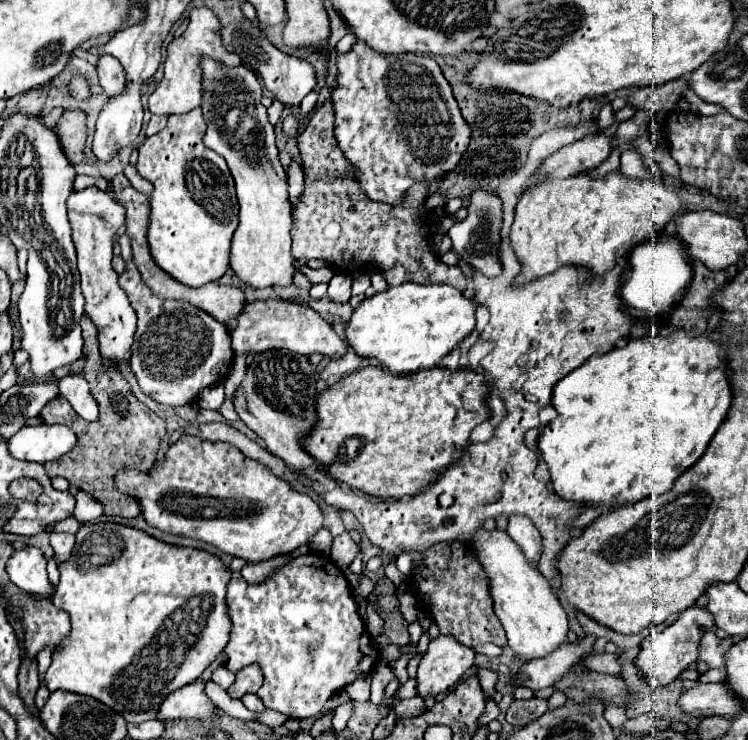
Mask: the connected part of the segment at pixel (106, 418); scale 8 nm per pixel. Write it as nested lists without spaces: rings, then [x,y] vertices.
[[[83,315],[81,321],[81,331],[83,331],[83,355],[87,357],[85,367],[83,367],[83,377],[91,385],[91,395],[95,397],[99,405],[99,419],[89,423],[81,419],[67,399],[61,395],[51,399],[43,409],[41,409],[41,421],[45,425],[65,425],[73,429],[77,435],[75,447],[65,453],[65,457],[59,457],[57,461],[49,461],[45,465],[45,471],[49,477],[61,475],[65,477],[71,485],[77,489],[89,493],[95,501],[103,505],[103,515],[121,515],[127,519],[133,519],[139,515],[139,507],[131,497],[125,497],[123,493],[117,493],[113,485],[113,473],[121,467],[135,467],[141,471],[147,471],[155,465],[157,449],[161,439],[165,437],[165,421],[159,419],[155,413],[151,413],[129,389],[129,383],[123,379],[123,375],[109,363],[103,361],[101,351],[99,351],[99,341],[97,341],[97,327],[95,323]]]

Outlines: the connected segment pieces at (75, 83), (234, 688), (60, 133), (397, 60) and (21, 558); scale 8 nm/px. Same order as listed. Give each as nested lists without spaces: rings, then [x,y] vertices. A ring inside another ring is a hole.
[[[75,75],[75,77],[69,81],[69,93],[71,93],[75,99],[79,99],[79,101],[83,101],[83,99],[89,97],[89,85],[87,85],[87,81],[85,81],[83,75]]]
[[[249,665],[235,673],[235,683],[227,689],[227,695],[231,699],[241,699],[247,693],[257,693],[261,683],[261,671],[255,665]]]
[[[63,111],[61,119],[55,125],[55,133],[69,161],[73,163],[85,161],[83,147],[87,139],[87,127],[85,127],[85,115],[81,111]]]
[[[357,41],[349,53],[337,57],[335,81],[337,85],[331,91],[335,113],[333,135],[343,157],[353,165],[353,177],[361,183],[361,191],[369,199],[399,205],[413,183],[431,183],[455,171],[469,145],[471,129],[465,123],[451,93],[451,85],[443,77],[435,59],[415,53],[377,53],[365,45],[365,41]]]
[[[23,547],[23,549],[13,551],[5,569],[7,569],[11,583],[15,583],[21,591],[51,597],[53,589],[49,585],[45,565],[47,565],[47,561],[45,561],[41,549]]]

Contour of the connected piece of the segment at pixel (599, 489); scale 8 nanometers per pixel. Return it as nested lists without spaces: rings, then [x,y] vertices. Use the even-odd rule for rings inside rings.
[[[673,331],[669,337],[655,335],[655,337],[633,339],[621,349],[613,349],[609,353],[591,357],[585,365],[581,365],[581,369],[575,369],[573,373],[563,377],[555,385],[553,397],[551,397],[551,405],[555,407],[557,417],[549,425],[545,425],[543,431],[537,437],[539,461],[543,461],[549,469],[553,491],[565,501],[577,501],[577,503],[585,503],[585,505],[593,505],[593,507],[603,507],[605,511],[615,509],[615,507],[623,507],[623,505],[629,505],[629,503],[637,503],[641,499],[647,499],[647,497],[661,495],[661,493],[669,491],[673,487],[675,479],[705,453],[711,437],[715,435],[719,425],[725,421],[727,411],[731,407],[731,403],[729,403],[731,393],[729,393],[727,363],[721,359],[721,353],[723,353],[723,345],[717,343],[717,341],[711,341],[709,337],[695,337],[693,339],[693,337],[687,337],[683,331]]]

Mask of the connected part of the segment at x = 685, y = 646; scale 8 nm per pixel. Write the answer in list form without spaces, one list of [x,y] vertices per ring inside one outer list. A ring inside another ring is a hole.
[[[689,607],[665,631],[645,637],[643,647],[635,657],[635,667],[643,673],[643,679],[649,683],[651,691],[659,691],[661,687],[669,685],[673,679],[677,679],[683,673],[683,669],[689,663],[697,661],[697,641],[701,639],[701,633],[705,633],[705,629],[709,627],[713,627],[713,617],[709,617],[705,609]]]

